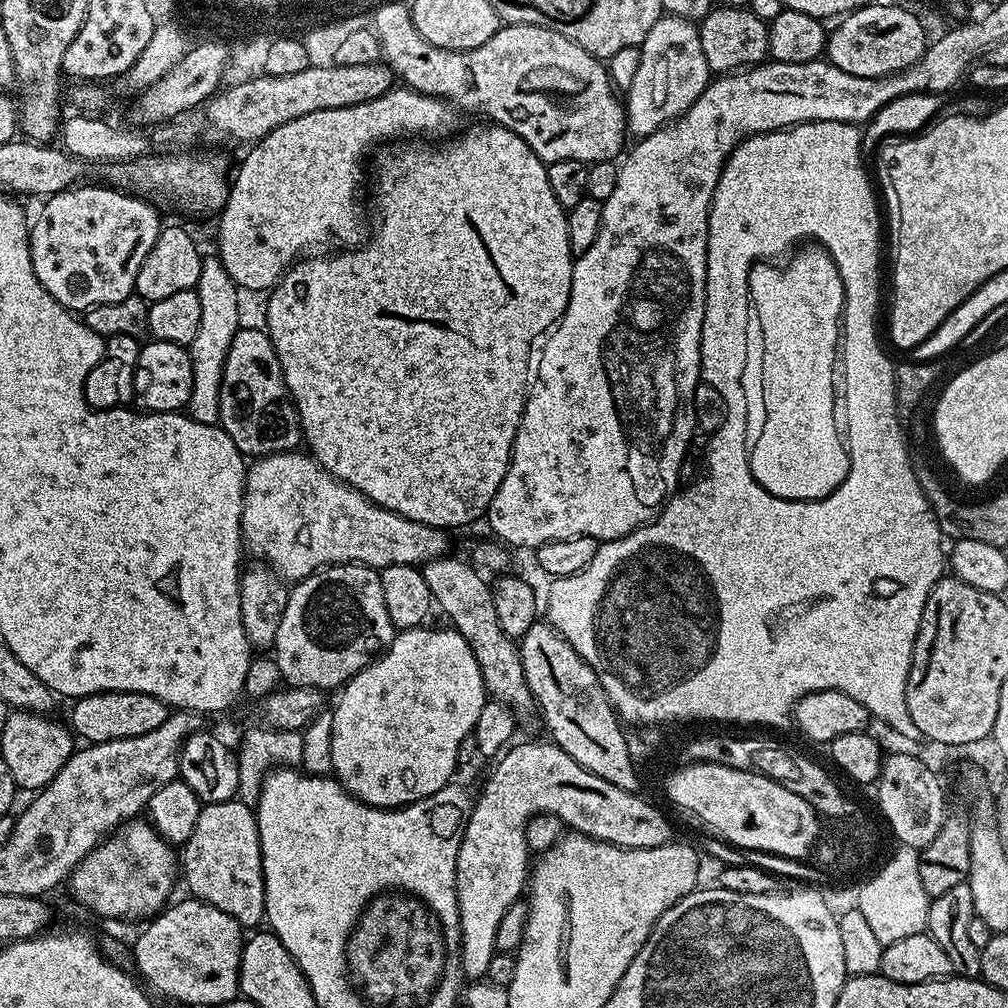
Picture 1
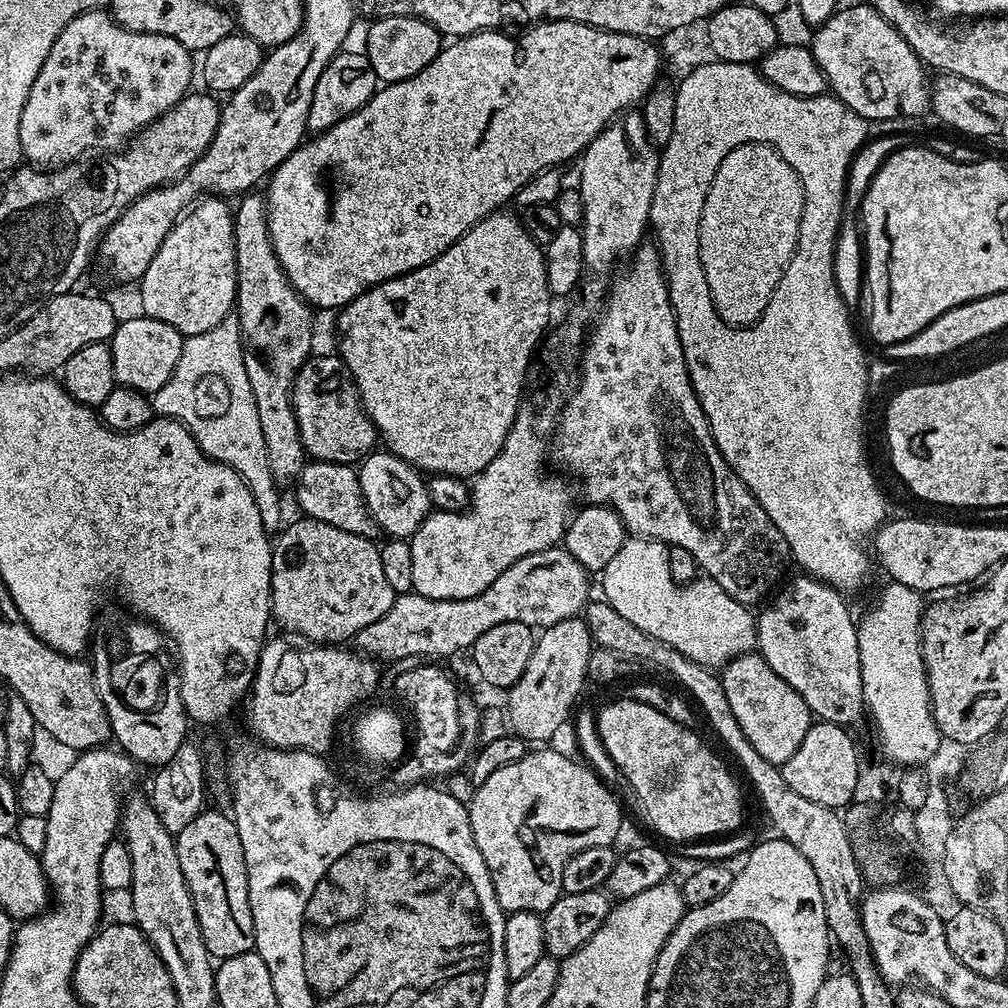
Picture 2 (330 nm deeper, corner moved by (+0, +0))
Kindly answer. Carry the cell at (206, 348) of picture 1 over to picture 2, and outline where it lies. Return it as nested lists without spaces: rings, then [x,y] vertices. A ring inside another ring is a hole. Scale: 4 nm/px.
[[[229,314],[214,326],[214,330],[206,330],[206,334],[194,334],[187,337],[182,346],[182,354],[178,358],[178,366],[174,366],[174,374],[157,392],[151,393],[153,413],[157,417],[176,420],[190,430],[190,434],[198,442],[202,451],[211,460],[230,466],[246,482],[250,494],[254,494],[254,506],[258,506],[258,514],[262,518],[262,526],[269,534],[281,531],[280,524],[280,492],[274,474],[270,474],[270,462],[266,459],[266,438],[262,438],[262,426],[258,422],[258,406],[254,406],[254,390],[250,390],[250,378],[246,378],[246,362],[244,347],[240,337],[240,319]]]

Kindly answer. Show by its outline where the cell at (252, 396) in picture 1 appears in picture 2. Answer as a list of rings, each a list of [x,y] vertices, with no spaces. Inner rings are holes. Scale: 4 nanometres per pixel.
[[[313,354],[308,357],[292,383],[292,409],[302,446],[312,460],[355,465],[377,447],[376,428],[362,406],[348,367],[339,355]]]

